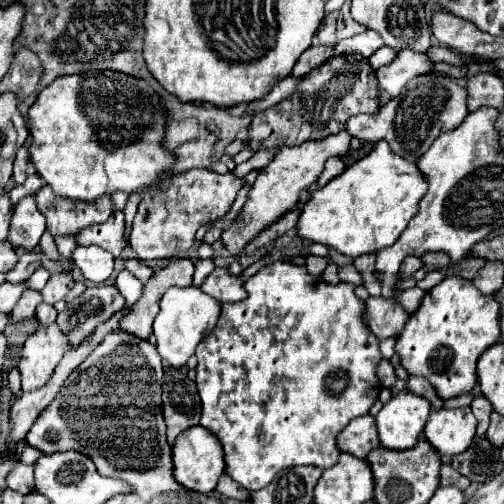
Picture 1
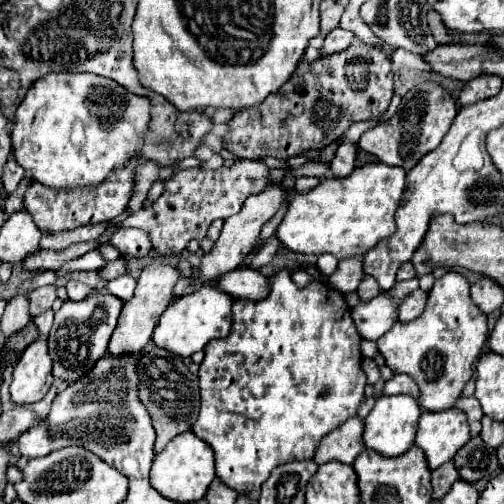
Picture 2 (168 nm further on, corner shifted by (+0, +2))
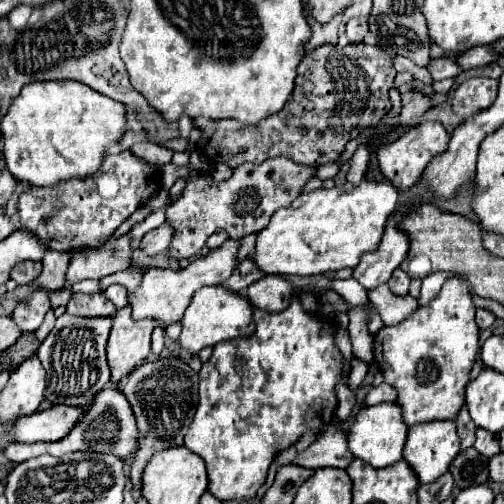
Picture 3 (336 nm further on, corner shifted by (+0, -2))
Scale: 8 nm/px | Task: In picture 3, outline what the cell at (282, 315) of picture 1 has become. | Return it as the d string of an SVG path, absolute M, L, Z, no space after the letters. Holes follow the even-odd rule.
M298 298L284 312L254 310L256 332L248 338L234 338L214 346L208 362L202 364L200 400L194 420L184 436L184 446L206 464L208 492L218 500L254 498L266 482L268 468L278 452L298 442L306 430L324 430L336 412L334 386L340 380L342 354L334 344L334 320L306 314Z

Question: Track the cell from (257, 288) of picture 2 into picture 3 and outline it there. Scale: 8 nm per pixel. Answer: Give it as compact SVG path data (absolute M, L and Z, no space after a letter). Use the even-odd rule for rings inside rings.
M262 278L248 290L248 300L252 306L266 312L280 312L290 306L294 298L294 288L284 278Z

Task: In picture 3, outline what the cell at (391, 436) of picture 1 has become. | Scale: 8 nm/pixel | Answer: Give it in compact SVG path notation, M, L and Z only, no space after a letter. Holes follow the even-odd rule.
M384 402L370 408L362 408L348 430L348 450L352 452L354 458L364 460L366 464L374 468L384 468L388 464L402 460L406 432L408 432L408 426L404 424L400 408L394 402Z

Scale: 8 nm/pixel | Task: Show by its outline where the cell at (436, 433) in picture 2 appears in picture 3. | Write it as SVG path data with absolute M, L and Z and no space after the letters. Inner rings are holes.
M450 420L442 422L428 422L428 424L414 424L408 428L408 440L404 446L404 460L410 464L414 474L418 476L420 484L430 484L438 480L450 466L450 462L460 452L460 438L456 434L456 426Z

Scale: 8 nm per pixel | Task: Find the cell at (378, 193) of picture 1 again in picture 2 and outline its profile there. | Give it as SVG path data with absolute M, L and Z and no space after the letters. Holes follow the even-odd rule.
M370 162L346 178L326 178L308 194L294 194L276 236L280 242L302 254L332 254L338 260L364 256L378 240L396 232L394 214L406 188L406 170L384 162Z

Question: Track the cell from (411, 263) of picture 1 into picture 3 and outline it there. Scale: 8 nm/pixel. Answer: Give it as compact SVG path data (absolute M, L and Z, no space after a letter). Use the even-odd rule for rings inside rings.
M400 268L394 270L392 278L388 280L388 286L390 290L396 294L396 296L406 296L408 294L408 284L410 284L410 278L406 272L402 272Z

